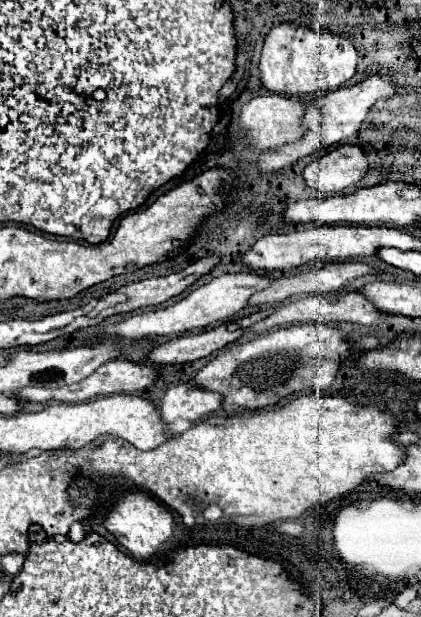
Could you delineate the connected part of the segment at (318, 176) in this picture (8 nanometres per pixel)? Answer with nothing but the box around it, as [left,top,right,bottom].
[304,144,368,194]

